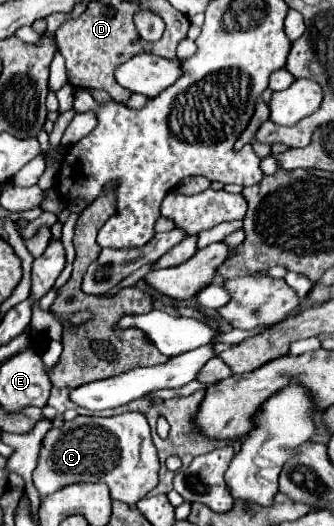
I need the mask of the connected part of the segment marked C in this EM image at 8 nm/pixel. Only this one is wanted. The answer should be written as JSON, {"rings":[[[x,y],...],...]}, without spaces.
{"rings":[[[125,412],[111,418],[77,416],[75,420],[65,422],[63,428],[51,430],[39,452],[33,482],[41,498],[71,482],[105,482],[113,500],[135,506],[135,502],[157,486],[157,474],[159,458],[145,416],[139,412]]]}

